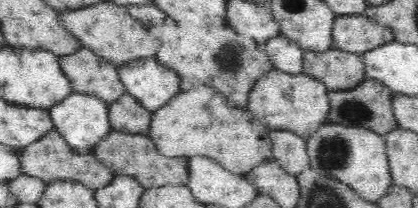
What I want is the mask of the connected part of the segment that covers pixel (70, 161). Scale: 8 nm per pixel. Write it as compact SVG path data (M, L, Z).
M55 129L32 145L22 148L20 165L24 175L47 182L67 179L68 181L81 182L84 186L90 186L94 190L106 186L116 176L103 163L100 163L92 152L80 154L74 151Z

